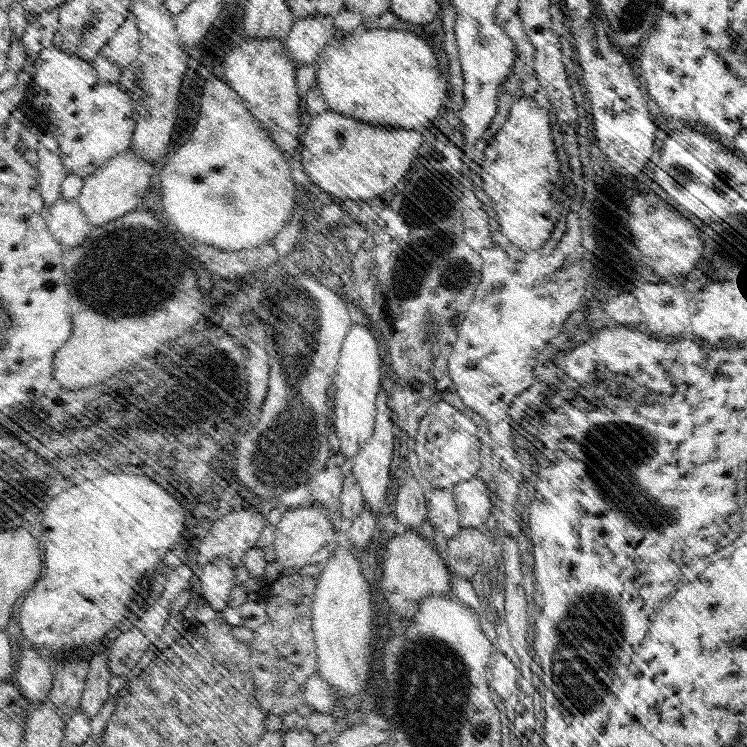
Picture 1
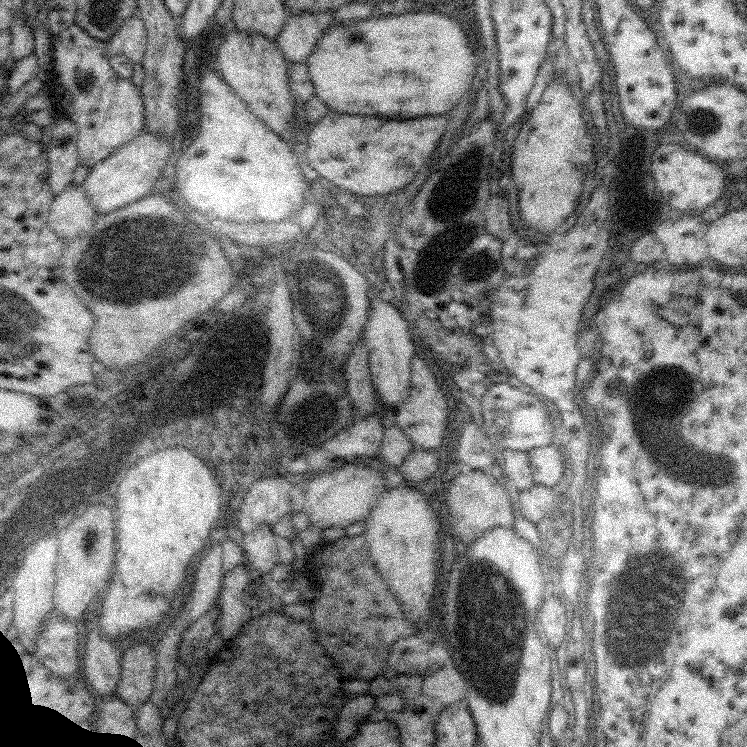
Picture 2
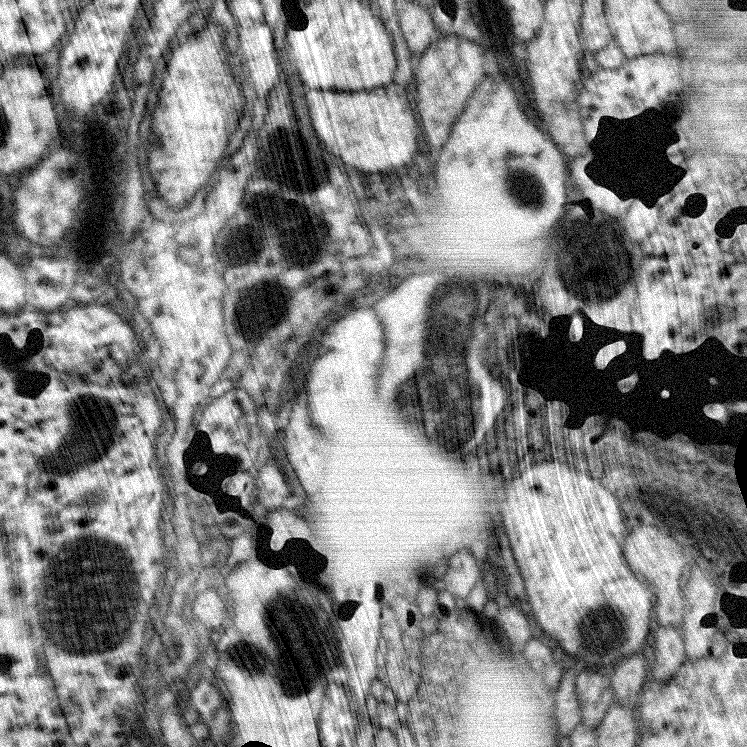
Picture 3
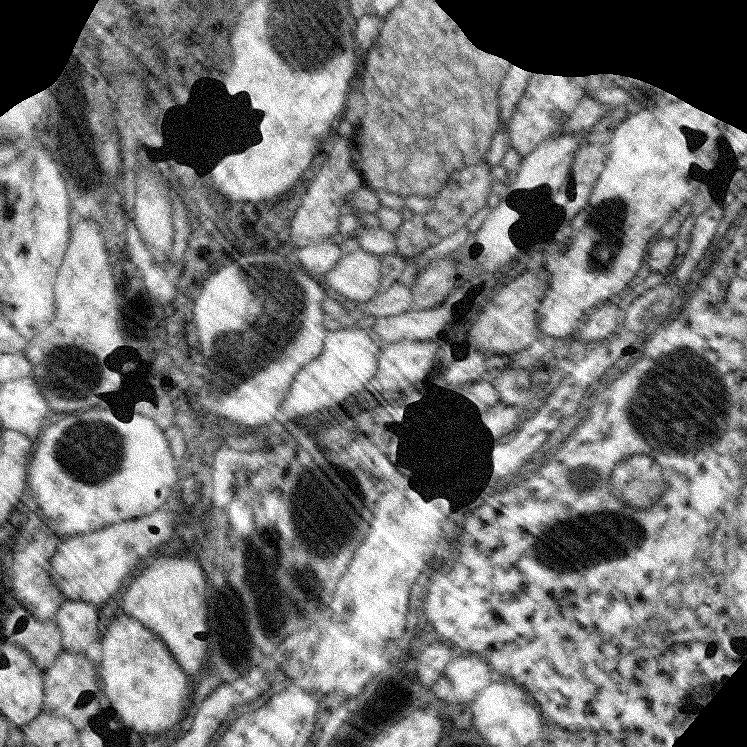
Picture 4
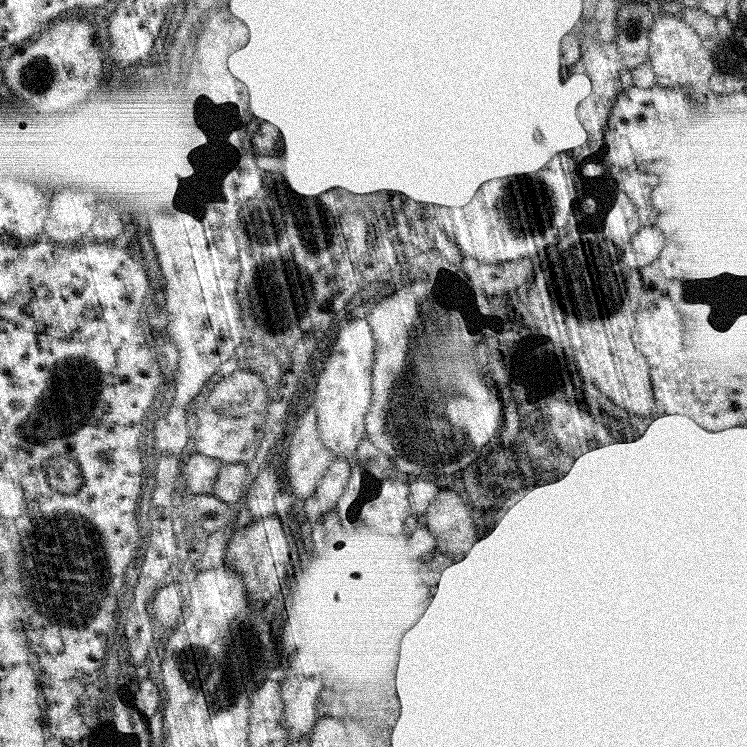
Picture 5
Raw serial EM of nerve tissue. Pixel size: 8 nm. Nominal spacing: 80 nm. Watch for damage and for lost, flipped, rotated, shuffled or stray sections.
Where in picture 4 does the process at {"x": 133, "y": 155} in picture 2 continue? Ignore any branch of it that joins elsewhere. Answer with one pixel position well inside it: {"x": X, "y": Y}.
{"x": 21, "y": 410}

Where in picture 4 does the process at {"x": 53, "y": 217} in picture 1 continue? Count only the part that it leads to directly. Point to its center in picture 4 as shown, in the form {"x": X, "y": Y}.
{"x": 3, "y": 368}

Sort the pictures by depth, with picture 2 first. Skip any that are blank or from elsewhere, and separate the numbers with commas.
2, 1, 3, 5, 4

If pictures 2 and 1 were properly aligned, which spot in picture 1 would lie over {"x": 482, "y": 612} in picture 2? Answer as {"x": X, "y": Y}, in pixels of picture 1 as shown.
{"x": 420, "y": 668}

